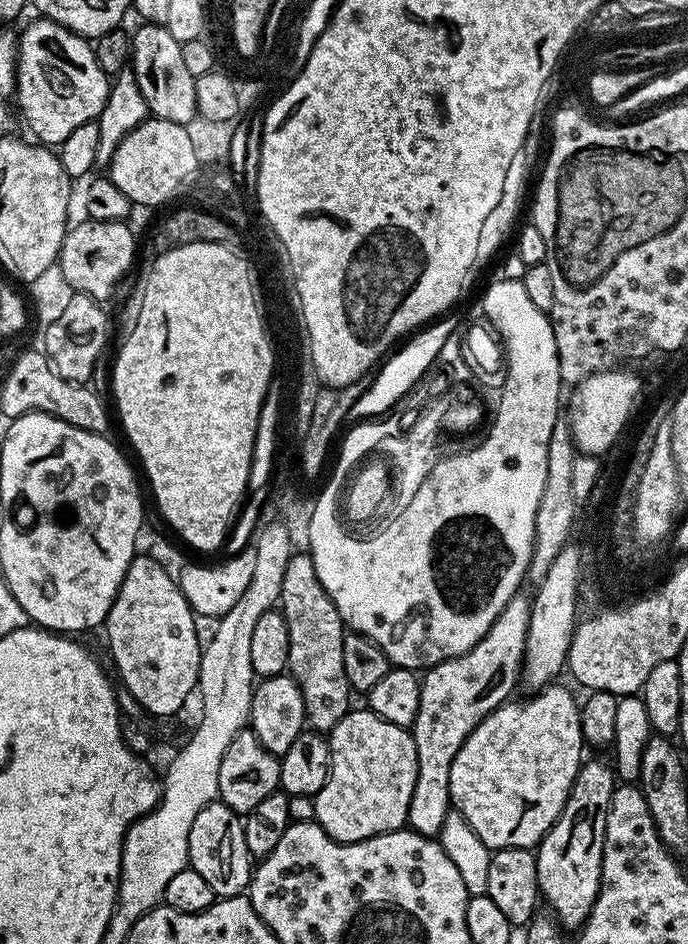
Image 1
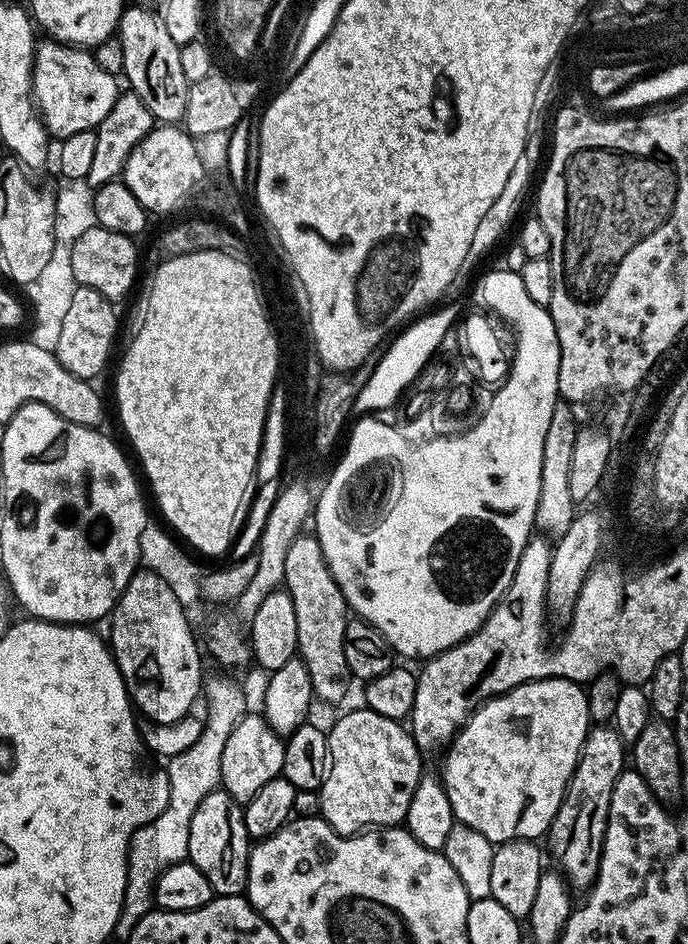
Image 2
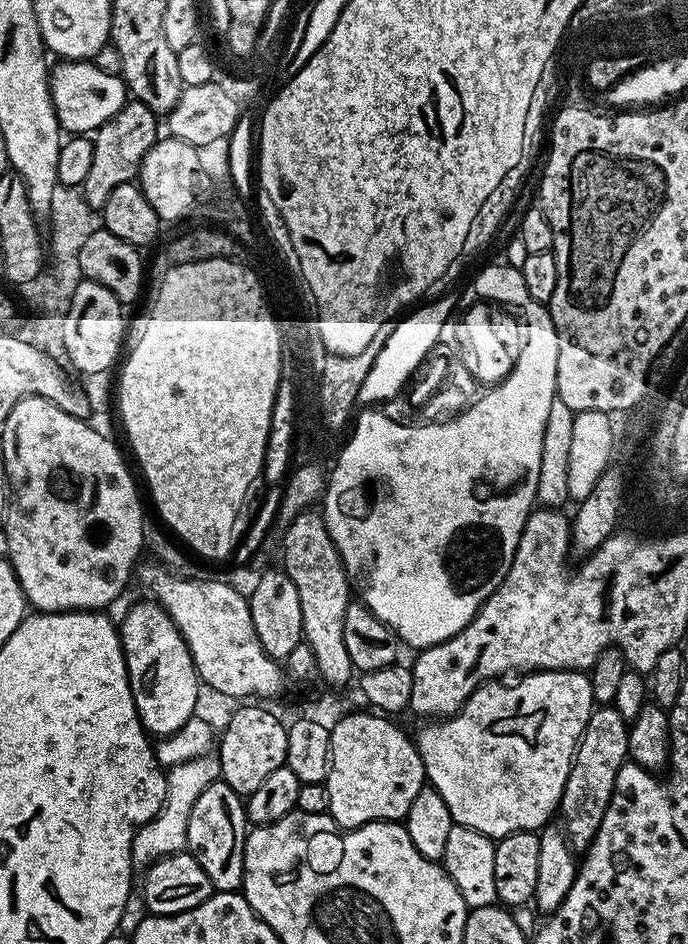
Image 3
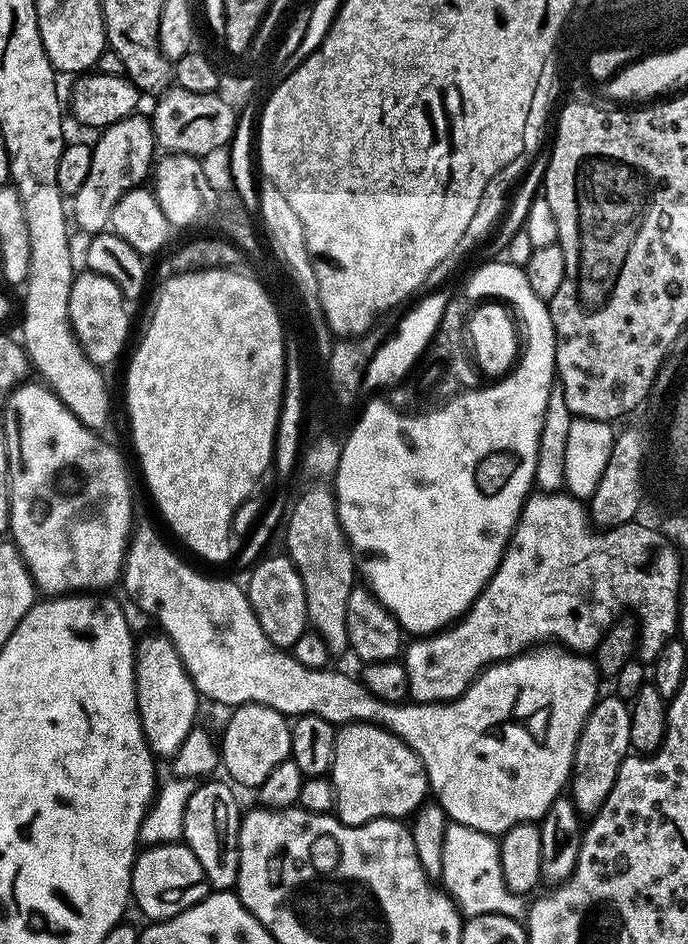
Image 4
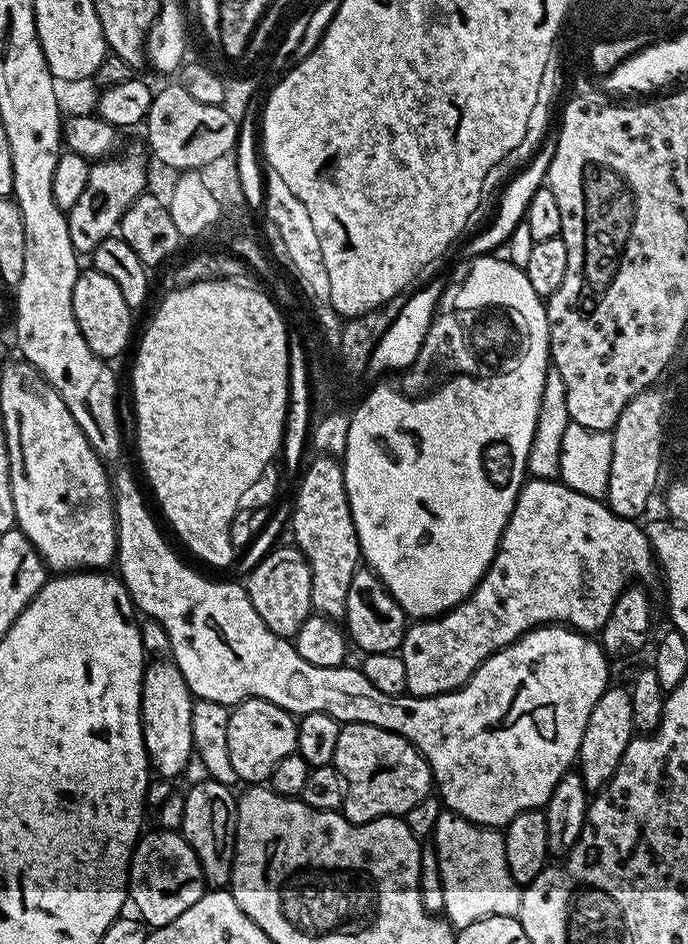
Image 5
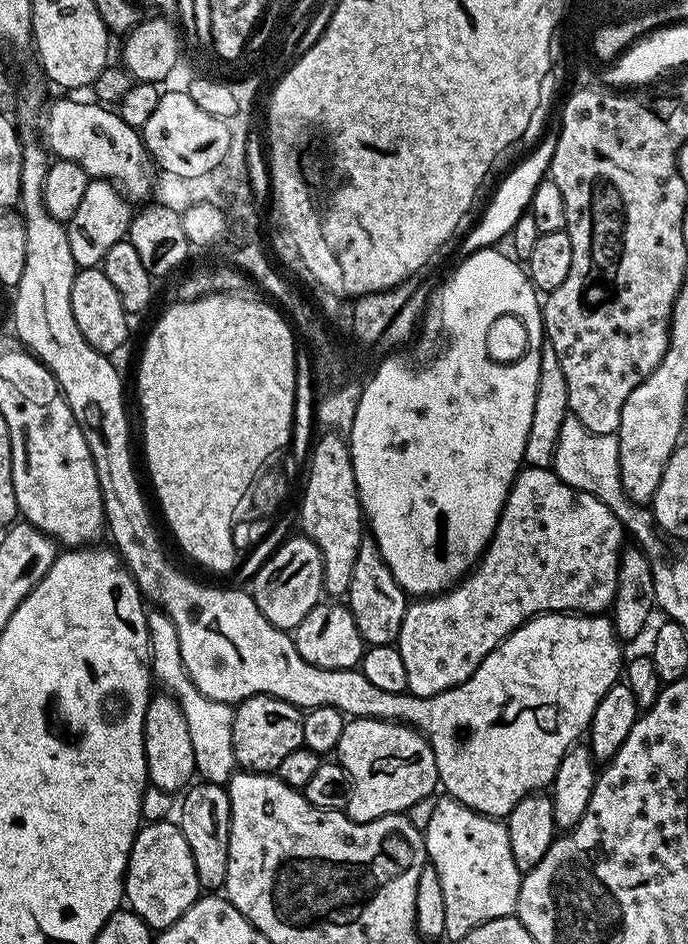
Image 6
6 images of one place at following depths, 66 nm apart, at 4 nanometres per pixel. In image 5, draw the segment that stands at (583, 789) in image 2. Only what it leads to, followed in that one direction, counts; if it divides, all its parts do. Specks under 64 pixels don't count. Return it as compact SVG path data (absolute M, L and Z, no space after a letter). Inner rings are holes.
M610 686L602 694L602 698L594 702L594 710L590 710L590 722L586 722L586 730L582 734L578 757L578 771L589 793L599 792L610 782L610 778L614 778L622 762L622 754L626 754L626 746L634 735L633 718L632 693L627 687Z

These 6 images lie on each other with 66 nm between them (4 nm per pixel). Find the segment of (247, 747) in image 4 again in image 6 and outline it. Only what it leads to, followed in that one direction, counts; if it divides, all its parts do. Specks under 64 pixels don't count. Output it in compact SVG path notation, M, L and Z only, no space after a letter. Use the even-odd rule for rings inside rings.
M251 696L241 700L234 708L234 758L245 772L275 773L277 766L294 750L304 747L302 738L302 712L290 702L273 696Z

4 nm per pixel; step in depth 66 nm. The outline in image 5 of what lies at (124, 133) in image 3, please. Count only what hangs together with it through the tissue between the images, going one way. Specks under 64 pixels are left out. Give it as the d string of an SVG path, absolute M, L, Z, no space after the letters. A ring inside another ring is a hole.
M132 144L122 152L101 158L89 167L88 181L82 189L82 195L72 208L67 209L70 242L74 242L77 253L90 254L103 240L114 235L127 208L149 187L147 184L150 156L145 145Z

